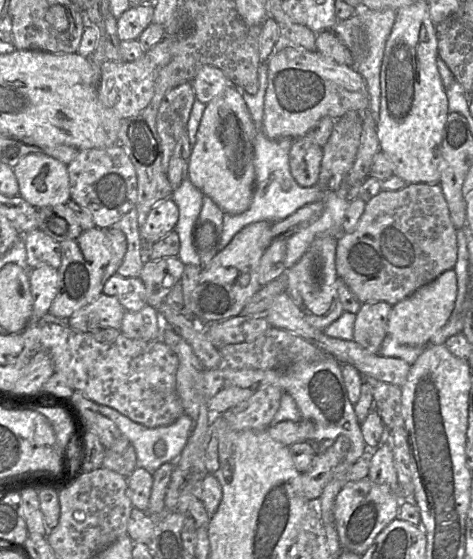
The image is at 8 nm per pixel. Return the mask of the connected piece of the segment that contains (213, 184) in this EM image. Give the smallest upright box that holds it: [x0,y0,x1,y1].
[188,83,256,214]

